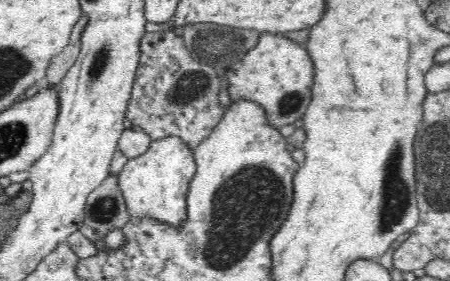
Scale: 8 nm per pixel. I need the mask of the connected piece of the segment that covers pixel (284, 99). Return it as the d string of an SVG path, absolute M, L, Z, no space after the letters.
M262 33L257 45L248 49L229 66L227 77L225 77L227 79L225 89L227 89L231 104L237 103L237 101L250 101L252 104L257 104L263 110L264 122L272 128L279 128L290 123L298 124L311 99L312 77L311 60L302 45L293 43L290 39L281 37L280 34Z

